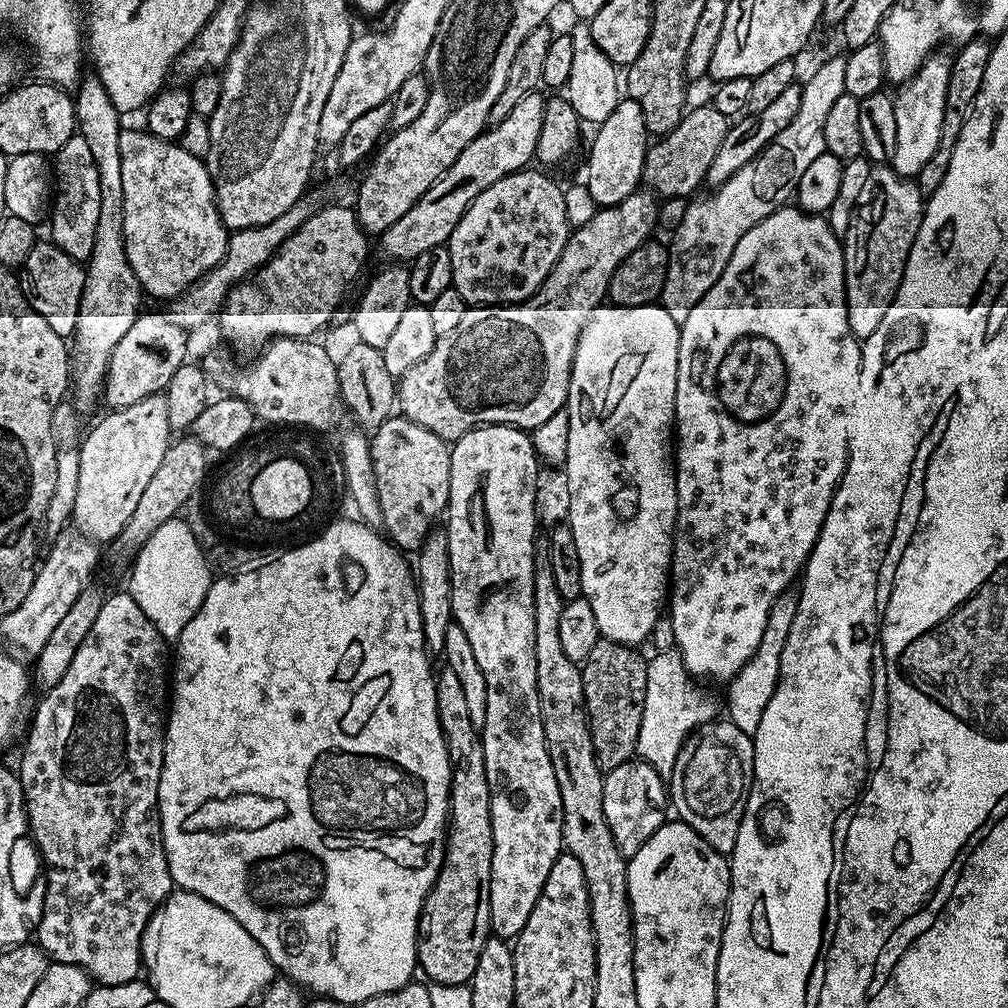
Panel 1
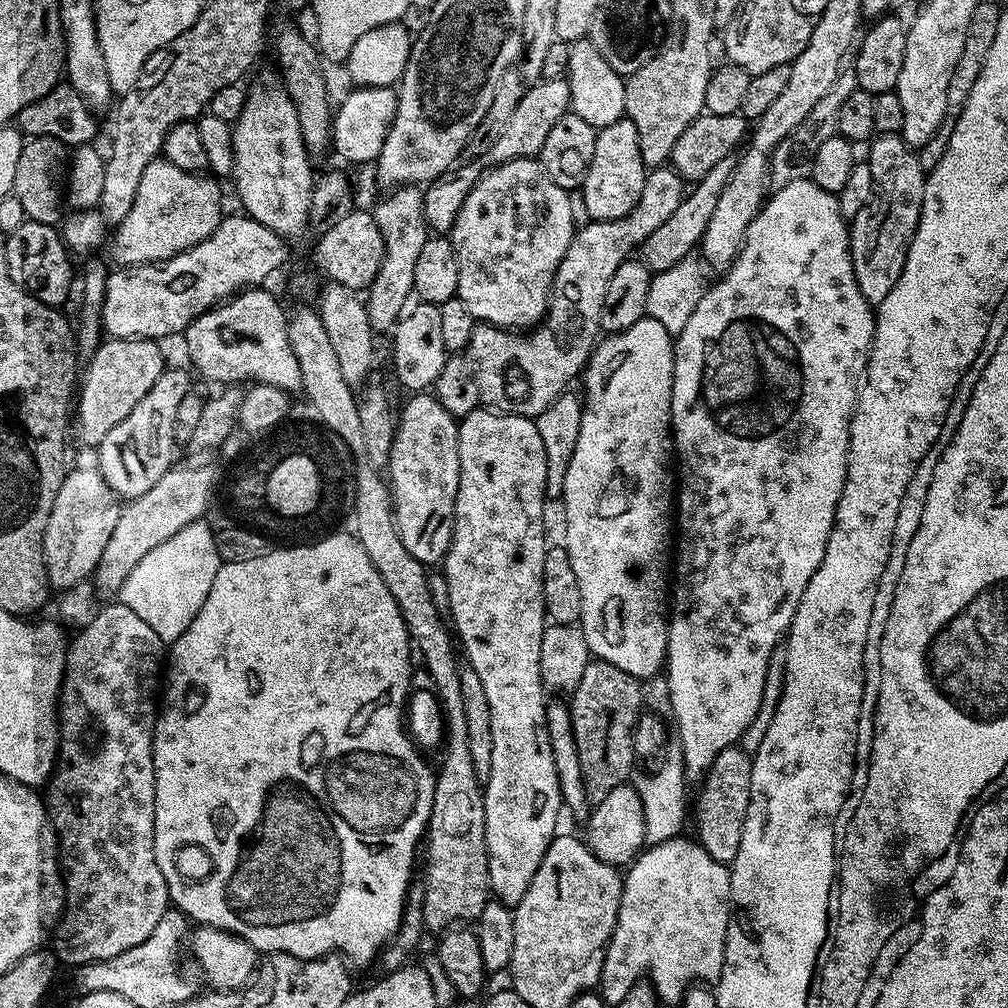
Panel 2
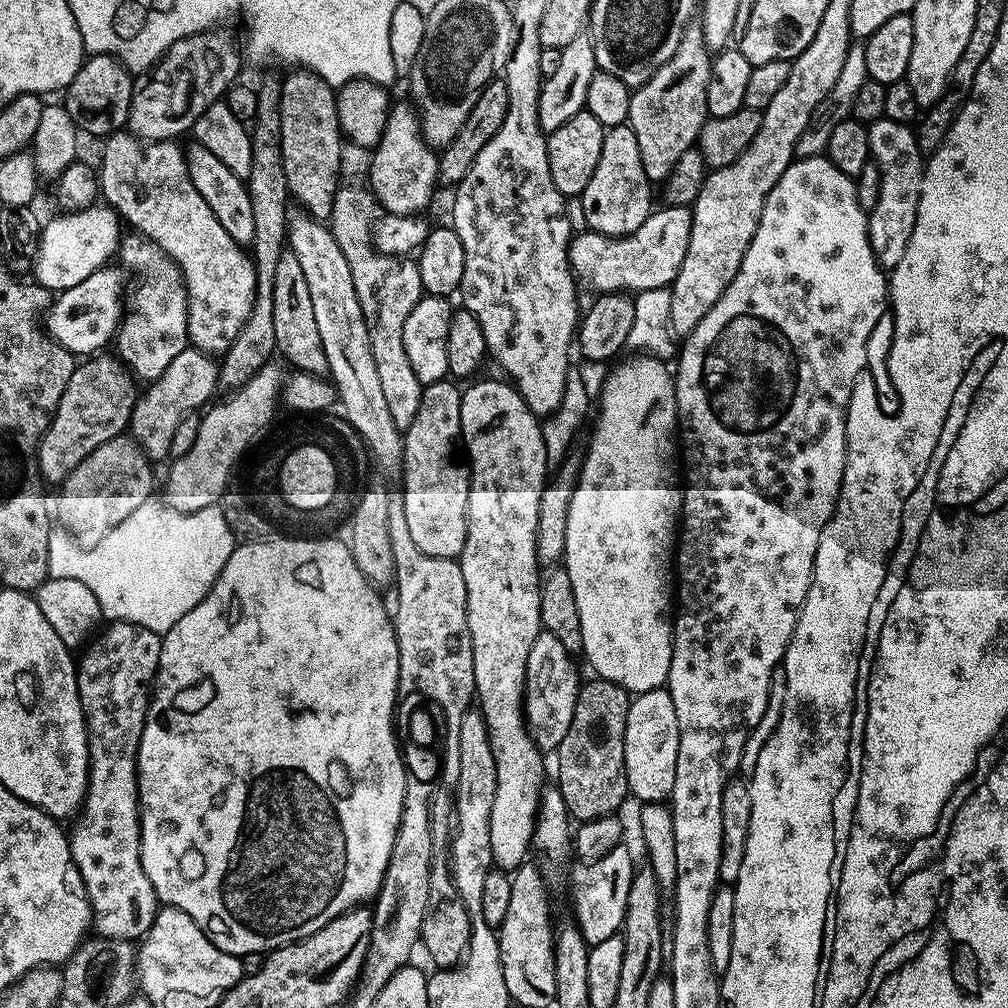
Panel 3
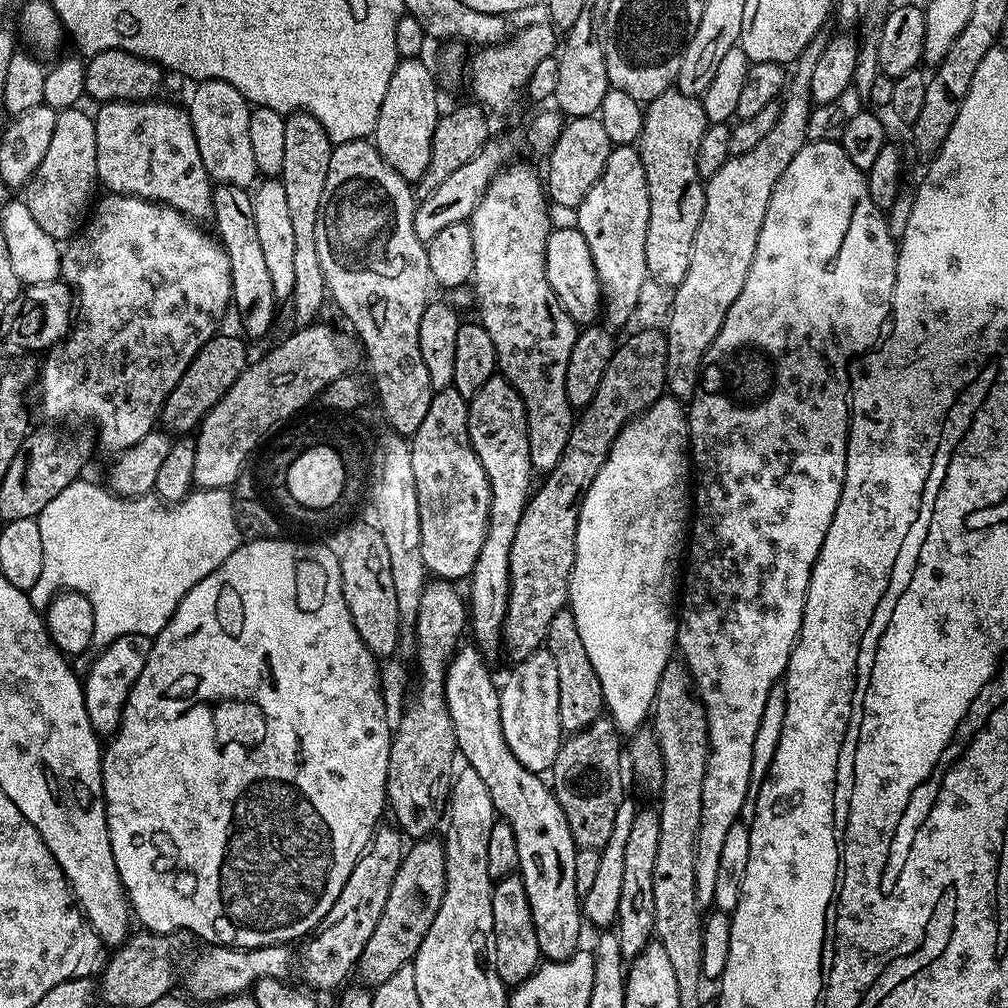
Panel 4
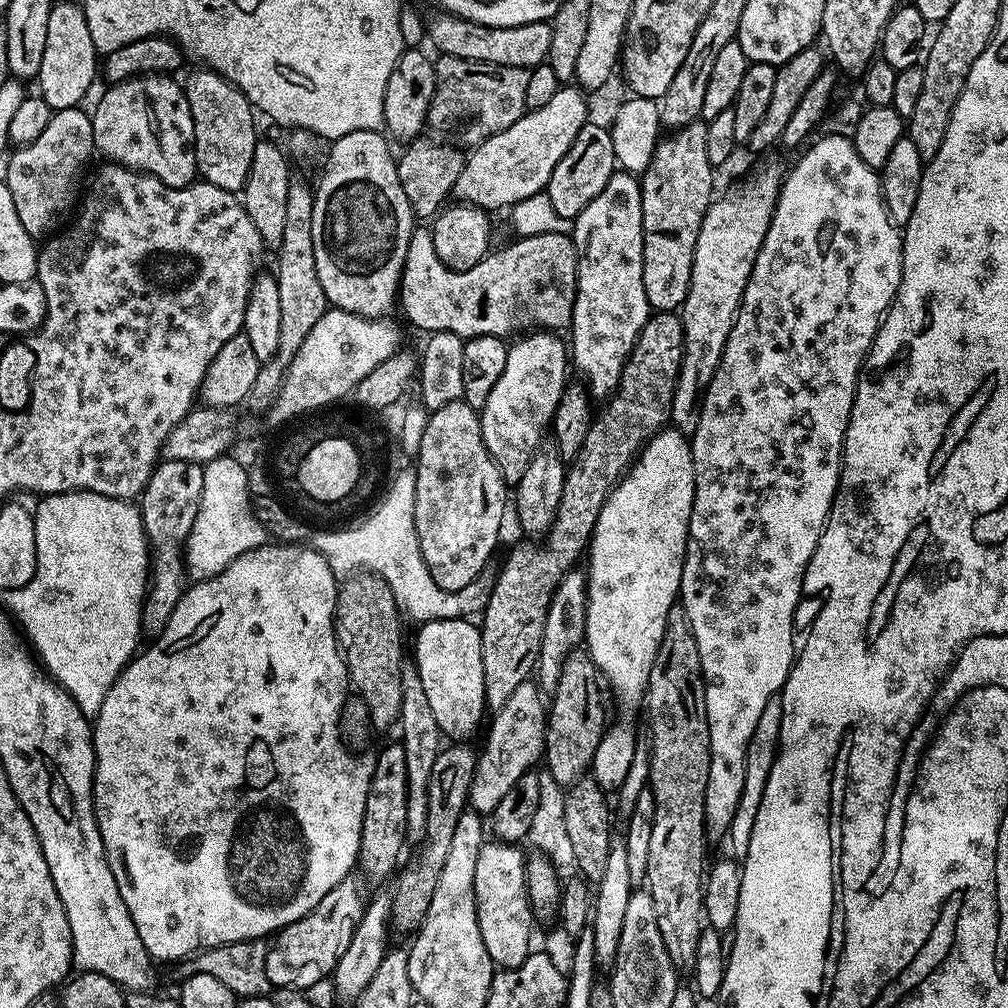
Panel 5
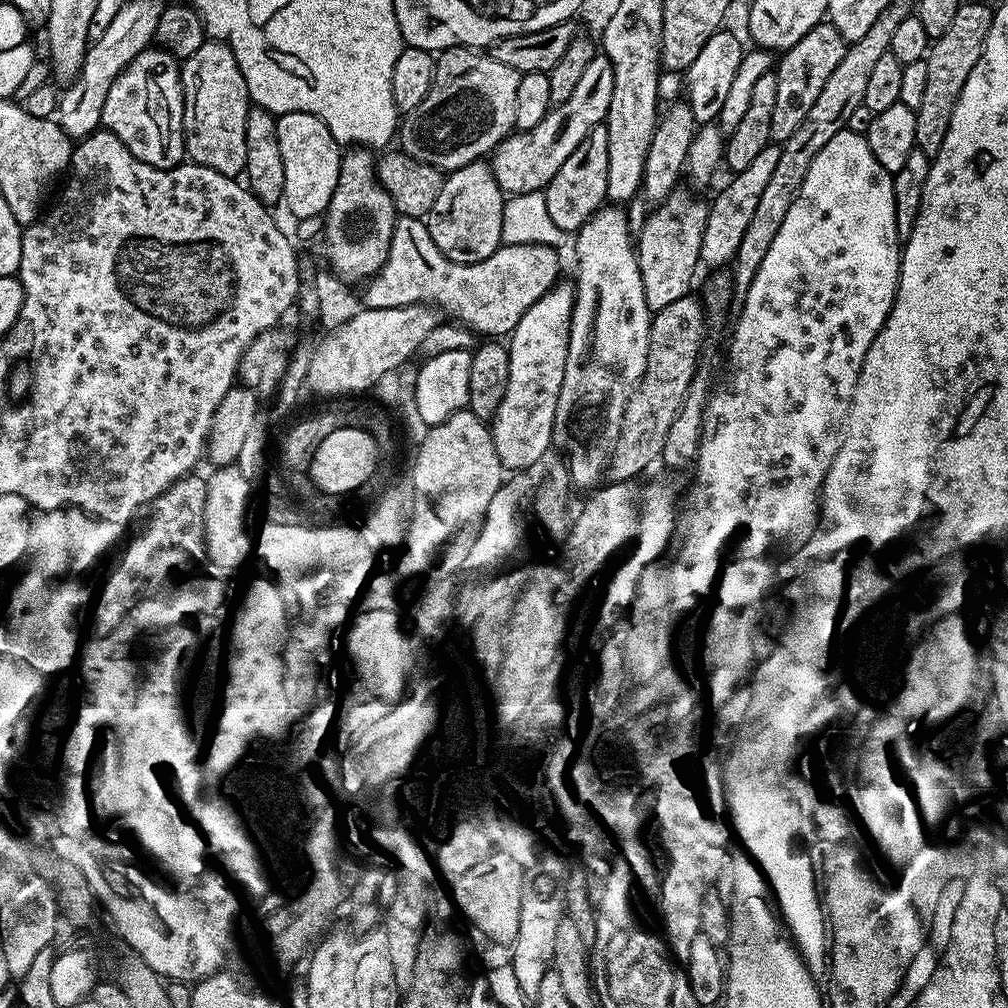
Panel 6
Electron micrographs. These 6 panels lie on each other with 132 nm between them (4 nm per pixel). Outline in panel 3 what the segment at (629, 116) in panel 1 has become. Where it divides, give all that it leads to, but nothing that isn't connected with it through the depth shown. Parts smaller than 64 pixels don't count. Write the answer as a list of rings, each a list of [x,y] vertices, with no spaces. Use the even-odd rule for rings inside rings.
[[[627,123],[609,127],[604,134],[602,154],[598,154],[598,166],[594,166],[586,190],[578,197],[582,210],[586,210],[589,229],[609,238],[628,236],[638,230],[654,211],[651,187],[653,185],[642,166],[642,154],[638,154],[638,138],[634,138],[634,130]]]

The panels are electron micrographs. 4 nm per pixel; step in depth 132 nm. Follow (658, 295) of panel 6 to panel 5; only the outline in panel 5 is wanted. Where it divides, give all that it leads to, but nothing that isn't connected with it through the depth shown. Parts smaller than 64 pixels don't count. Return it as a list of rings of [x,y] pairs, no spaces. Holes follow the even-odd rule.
[[[697,122],[669,131],[668,137],[665,135],[657,144],[648,168],[639,177],[644,235],[642,282],[649,309],[658,312],[676,312],[683,308],[690,290],[694,246],[702,218],[714,199],[714,166],[706,155],[707,129],[707,123]]]

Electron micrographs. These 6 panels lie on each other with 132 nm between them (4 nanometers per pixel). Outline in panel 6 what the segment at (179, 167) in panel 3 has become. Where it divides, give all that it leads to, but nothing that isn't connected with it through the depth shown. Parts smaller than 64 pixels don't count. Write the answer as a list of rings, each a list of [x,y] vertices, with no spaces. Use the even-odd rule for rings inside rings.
[[[149,46],[144,52],[133,58],[124,72],[118,74],[117,80],[110,88],[106,104],[102,107],[100,123],[112,132],[142,162],[155,168],[176,168],[185,159],[184,151],[184,95],[180,85],[180,69],[175,56],[156,46]]]

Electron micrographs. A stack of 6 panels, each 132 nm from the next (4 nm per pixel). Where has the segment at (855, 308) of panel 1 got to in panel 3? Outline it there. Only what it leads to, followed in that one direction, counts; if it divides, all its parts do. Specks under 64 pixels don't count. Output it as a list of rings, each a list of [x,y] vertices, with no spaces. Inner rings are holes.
[[[885,118],[867,125],[867,130],[870,160],[878,166],[882,178],[878,202],[868,212],[870,246],[880,267],[891,270],[898,266],[898,262],[902,262],[902,254],[906,254],[906,242],[910,242],[910,234],[914,234],[926,158],[918,150],[915,131],[907,124]]]

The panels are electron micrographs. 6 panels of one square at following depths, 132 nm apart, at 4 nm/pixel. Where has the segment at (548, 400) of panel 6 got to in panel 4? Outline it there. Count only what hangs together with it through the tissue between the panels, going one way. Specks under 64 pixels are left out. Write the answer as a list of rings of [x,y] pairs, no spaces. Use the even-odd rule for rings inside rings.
[[[497,374],[489,378],[486,386],[471,397],[468,405],[468,433],[486,470],[490,482],[490,514],[486,538],[482,550],[478,550],[478,562],[467,581],[467,599],[470,601],[470,634],[477,648],[485,657],[502,648],[502,629],[504,611],[508,605],[508,567],[510,566],[510,546],[514,543],[514,530],[518,530],[518,518],[528,504],[528,498],[534,488],[534,473],[530,462],[530,442],[526,430],[526,410],[514,386],[503,376]]]

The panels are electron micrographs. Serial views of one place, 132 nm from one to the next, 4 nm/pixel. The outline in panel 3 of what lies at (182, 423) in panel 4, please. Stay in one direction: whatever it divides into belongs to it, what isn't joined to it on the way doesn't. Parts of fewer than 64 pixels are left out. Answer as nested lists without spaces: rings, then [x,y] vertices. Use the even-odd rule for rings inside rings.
[[[189,346],[182,350],[182,354],[178,354],[178,358],[174,358],[174,362],[170,362],[170,366],[166,366],[166,370],[157,380],[151,381],[145,387],[148,388],[145,392],[143,389],[139,393],[136,403],[132,405],[130,435],[133,441],[143,448],[149,461],[157,462],[156,460],[168,456],[170,438],[174,438],[178,422],[182,422],[182,418],[189,414],[203,409],[213,399],[211,396],[218,392],[219,383],[219,363],[207,352],[199,352]]]

